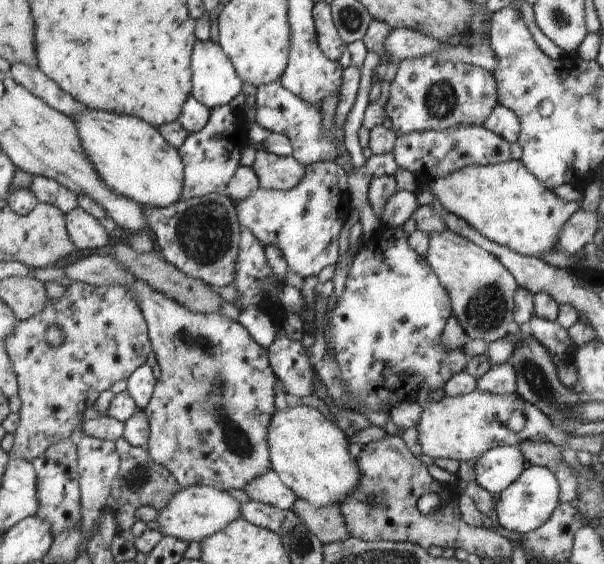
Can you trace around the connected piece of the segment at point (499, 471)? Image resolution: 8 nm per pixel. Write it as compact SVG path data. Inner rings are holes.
M493 447L475 465L475 480L491 494L499 494L517 482L525 468L524 453L517 447Z

